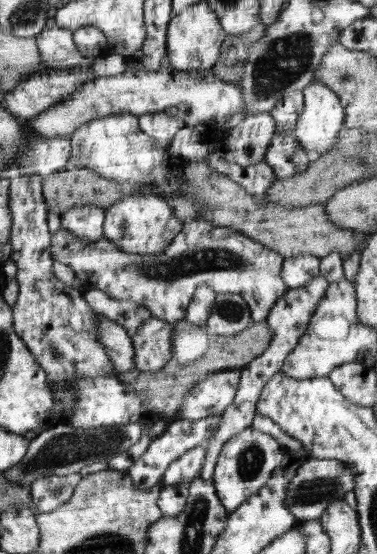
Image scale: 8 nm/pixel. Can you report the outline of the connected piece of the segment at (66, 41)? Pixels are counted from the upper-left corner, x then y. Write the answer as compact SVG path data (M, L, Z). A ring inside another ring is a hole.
M52 23L35 37L45 72L68 69L68 66L84 66L84 58L73 41L73 32Z

